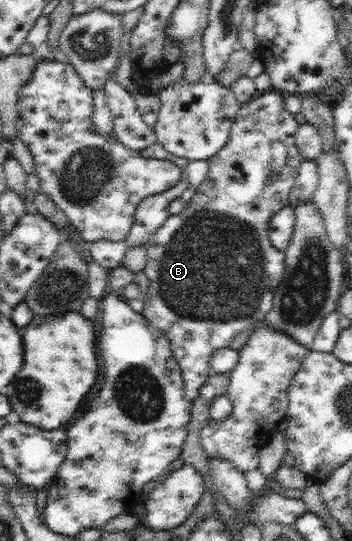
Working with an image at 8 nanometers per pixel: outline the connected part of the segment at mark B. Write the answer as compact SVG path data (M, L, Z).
M278 90L260 92L251 102L243 104L239 112L237 112L237 118L235 118L235 121L231 125L227 144L215 156L208 159L209 173L207 174L207 179L203 181L203 185L199 186L199 189L195 191L191 200L186 202L185 208L178 214L169 215L163 226L145 244L147 256L143 271L150 280L150 287L148 293L143 298L144 309L142 316L151 325L157 326L168 338L172 353L177 359L182 372L186 399L191 402L198 396L200 388L208 379L210 374L210 358L214 350L228 347L240 332L258 326L272 312L273 293L281 284L286 268L285 253L283 250L279 250L272 245L268 237L268 228L272 216L284 206L289 205L290 190L295 184L299 168L304 161L295 144L296 130L299 128L299 125L294 115L285 109L285 98L283 93Z

